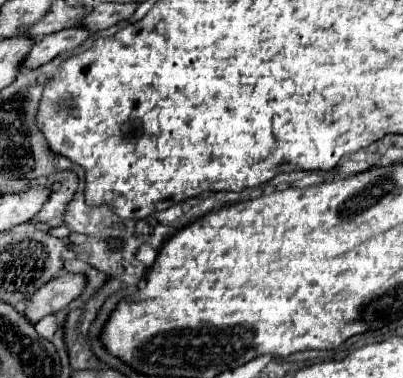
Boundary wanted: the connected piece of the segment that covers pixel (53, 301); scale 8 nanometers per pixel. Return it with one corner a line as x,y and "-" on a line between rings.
75,273
59,275
49,283
45,283
29,299
25,299
23,317
35,325
45,315
67,307
73,299
81,295
83,289
85,289
85,275
75,275

